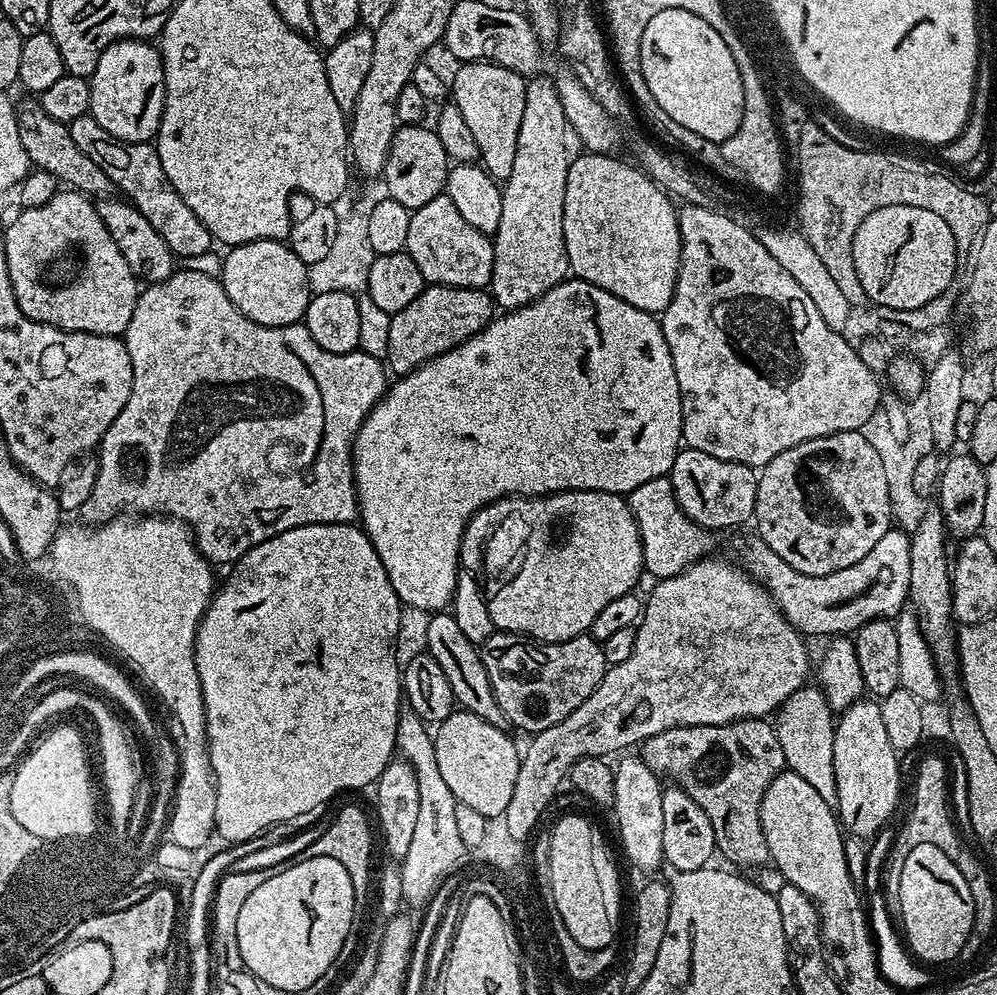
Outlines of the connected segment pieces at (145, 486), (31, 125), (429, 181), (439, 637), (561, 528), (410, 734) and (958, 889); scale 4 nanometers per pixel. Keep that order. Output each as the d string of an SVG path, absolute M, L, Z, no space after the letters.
M189 268L173 272L170 278L162 282L147 285L137 295L134 314L130 314L130 326L126 326L122 339L130 354L132 367L130 398L100 439L100 462L98 461L96 474L102 474L102 480L112 478L112 484L114 480L126 482L130 496L124 500L134 504L134 514L138 506L138 514L163 514L173 520L181 520L191 528L196 549L216 566L235 564L254 546L286 530L294 530L307 524L350 524L357 519L356 483L352 477L352 443L356 440L356 431L368 416L369 410L386 391L386 368L381 361L359 350L346 354L322 350L322 346L318 346L318 342L310 338L310 330L303 323L277 328L262 326L246 318L246 314L242 314L242 310L238 310L238 306L230 302L223 283L217 277L198 274L198 270Z
M28 99L30 100L24 105L17 107L16 118L22 147L29 156L31 167L46 174L54 174L54 178L60 181L61 185L82 192L89 198L111 197L114 189L110 178L106 178L102 166L96 165L91 158L86 158L86 154L82 154L82 150L78 150L74 138L70 138L68 125L54 119L39 99Z
M406 124L397 127L388 157L384 162L382 181L388 187L387 195L394 202L402 202L410 210L426 206L430 198L441 195L448 182L450 161L438 134L424 124Z
M451 611L431 613L427 620L428 625L424 628L424 640L428 643L426 652L427 655L435 658L438 666L442 666L442 674L446 674L446 678L450 682L453 701L463 711L472 712L486 722L499 725L502 720L500 707L492 693L479 647L472 644L470 638L466 638L466 634L462 634L462 630L458 630L458 622L454 622Z
M554 492L547 496L495 500L473 514L472 521L464 531L464 537L460 543L460 562L467 571L478 573L480 591L483 592L484 601L490 610L493 629L523 634L546 644L561 644L575 636L585 635L591 629L594 618L598 618L599 612L609 602L614 602L614 598L622 598L627 592L633 591L637 587L635 584L640 580L640 572L642 576L645 571L642 542L636 519L628 509L627 499L615 492Z
M411 710L400 713L396 752L413 768L418 784L418 822L415 823L414 838L399 871L402 880L403 903L409 909L424 908L432 900L432 895L440 888L440 883L448 876L448 871L466 855L466 849L458 830L462 825L455 818L458 801L450 794L442 774L438 774L436 741L429 725Z
M915 846L902 866L901 882L902 914L899 923L904 924L902 936L912 956L928 966L959 957L971 934L975 914L970 887L957 861L942 854L937 846Z

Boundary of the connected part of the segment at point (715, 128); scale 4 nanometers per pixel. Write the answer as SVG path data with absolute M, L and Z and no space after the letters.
M664 9L642 30L640 43L640 65L642 78L646 78L646 86L650 86L650 94L654 94L654 102L666 110L678 126L684 126L699 137L708 138L710 142L718 145L730 138L739 124L740 117L740 82L736 75L738 62L734 62L734 54L730 54L726 43L710 22L698 18L698 14L684 9Z

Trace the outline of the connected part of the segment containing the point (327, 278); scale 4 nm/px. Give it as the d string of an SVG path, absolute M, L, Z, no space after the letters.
M348 189L335 200L333 208L337 219L337 233L330 251L321 261L308 267L308 291L312 296L318 294L344 292L352 295L363 293L367 289L370 266L375 260L375 252L367 237L369 214L375 199L360 198L355 189Z

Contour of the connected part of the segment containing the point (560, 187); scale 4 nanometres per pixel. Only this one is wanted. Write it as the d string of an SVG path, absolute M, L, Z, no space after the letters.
M536 74L524 85L522 126L518 126L518 142L514 150L514 166L502 184L502 219L496 235L491 237L494 250L494 270L490 295L500 310L521 308L537 300L546 290L560 284L569 275L568 255L564 241L564 203L566 202L566 174L570 163L568 148L564 145L566 121L555 83Z

